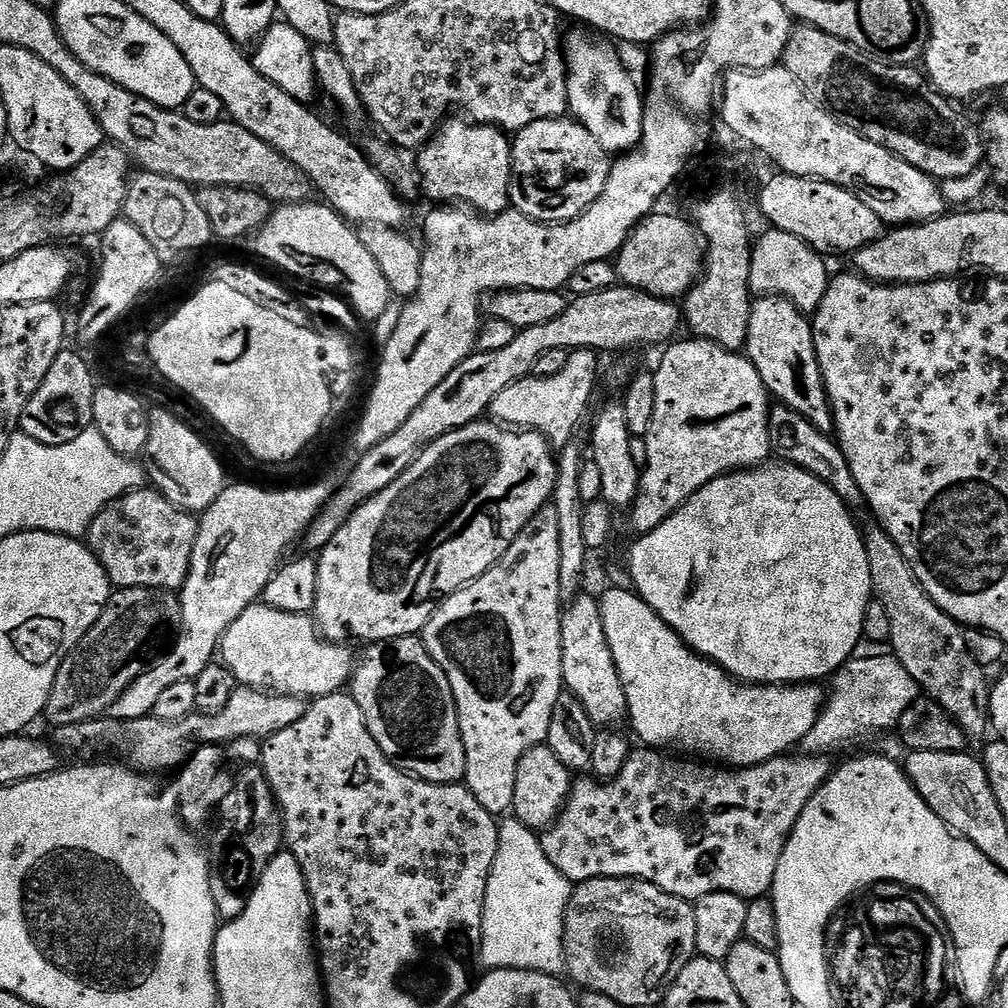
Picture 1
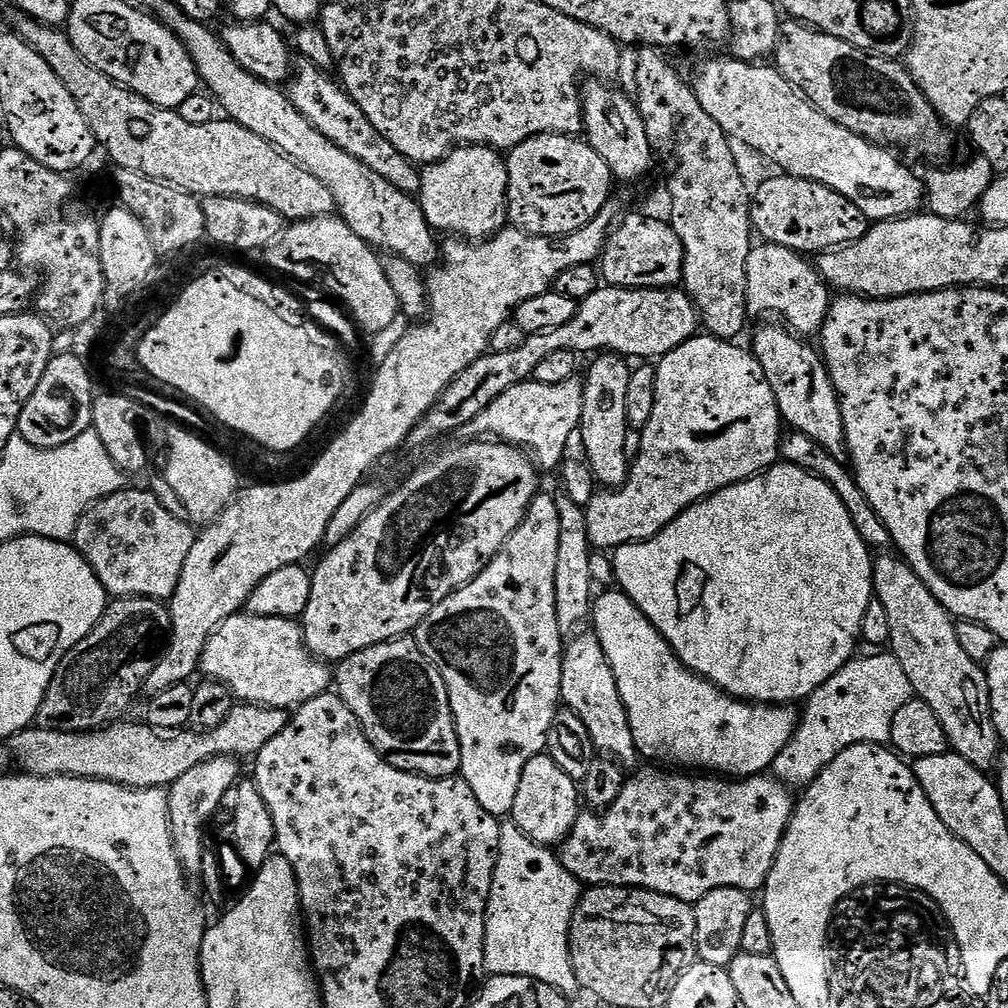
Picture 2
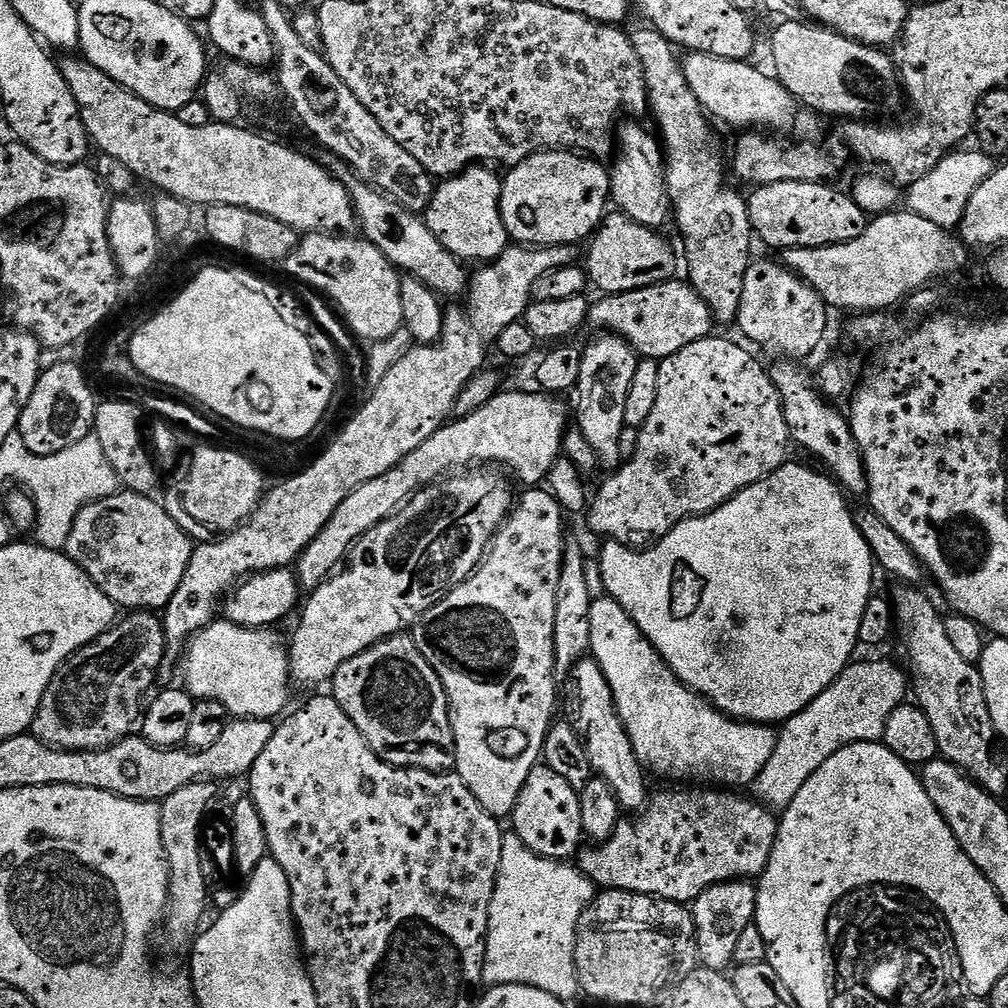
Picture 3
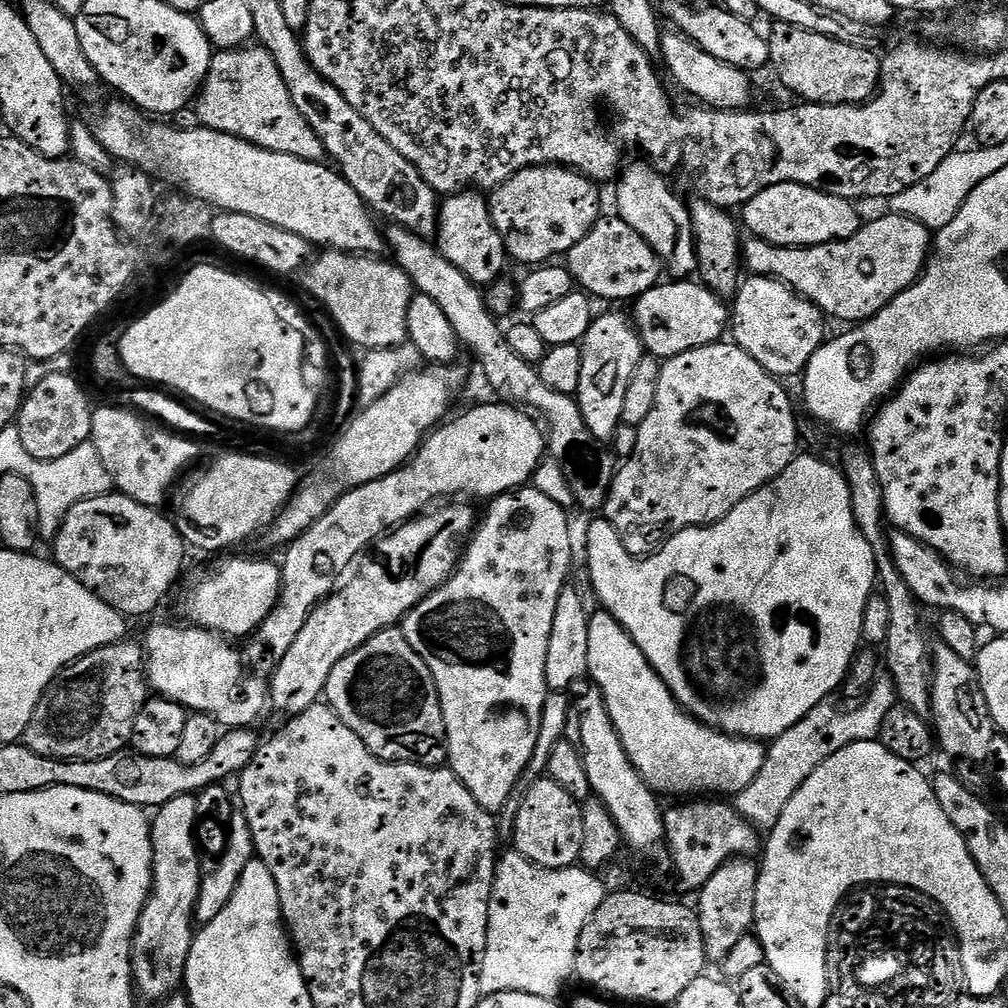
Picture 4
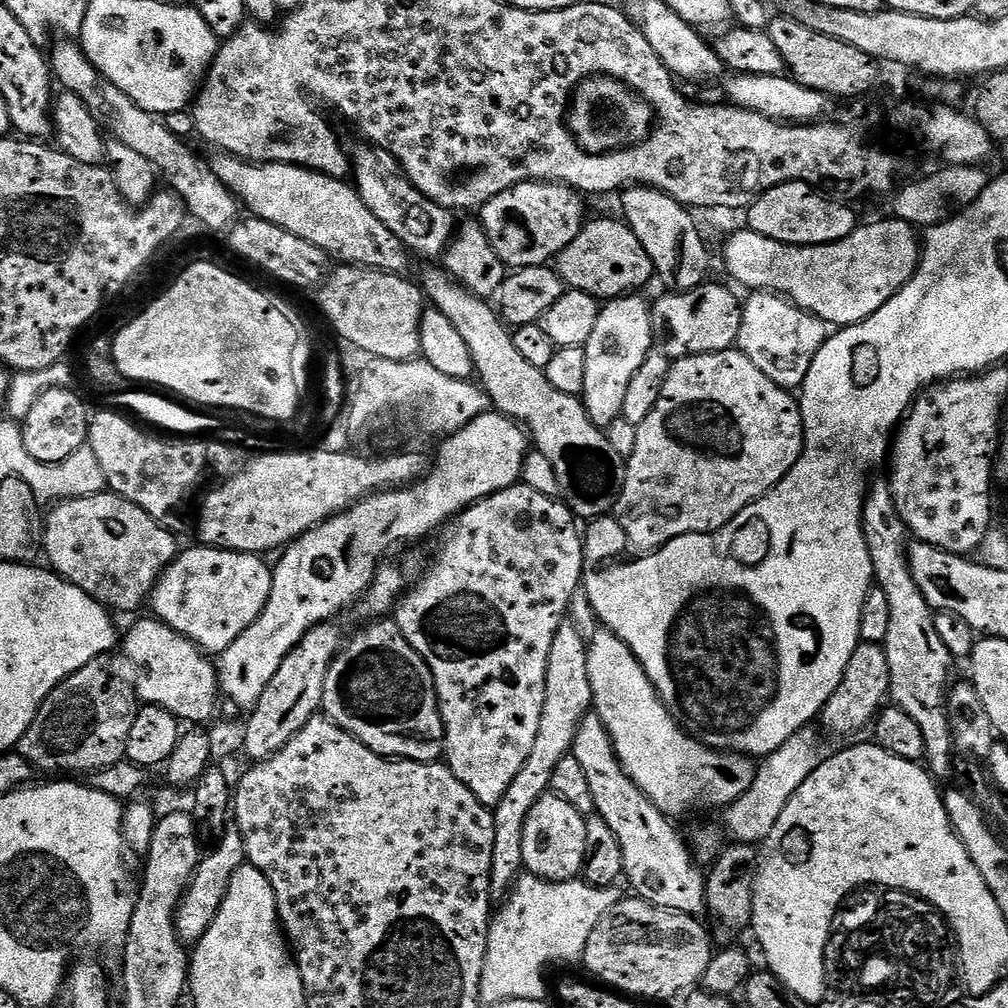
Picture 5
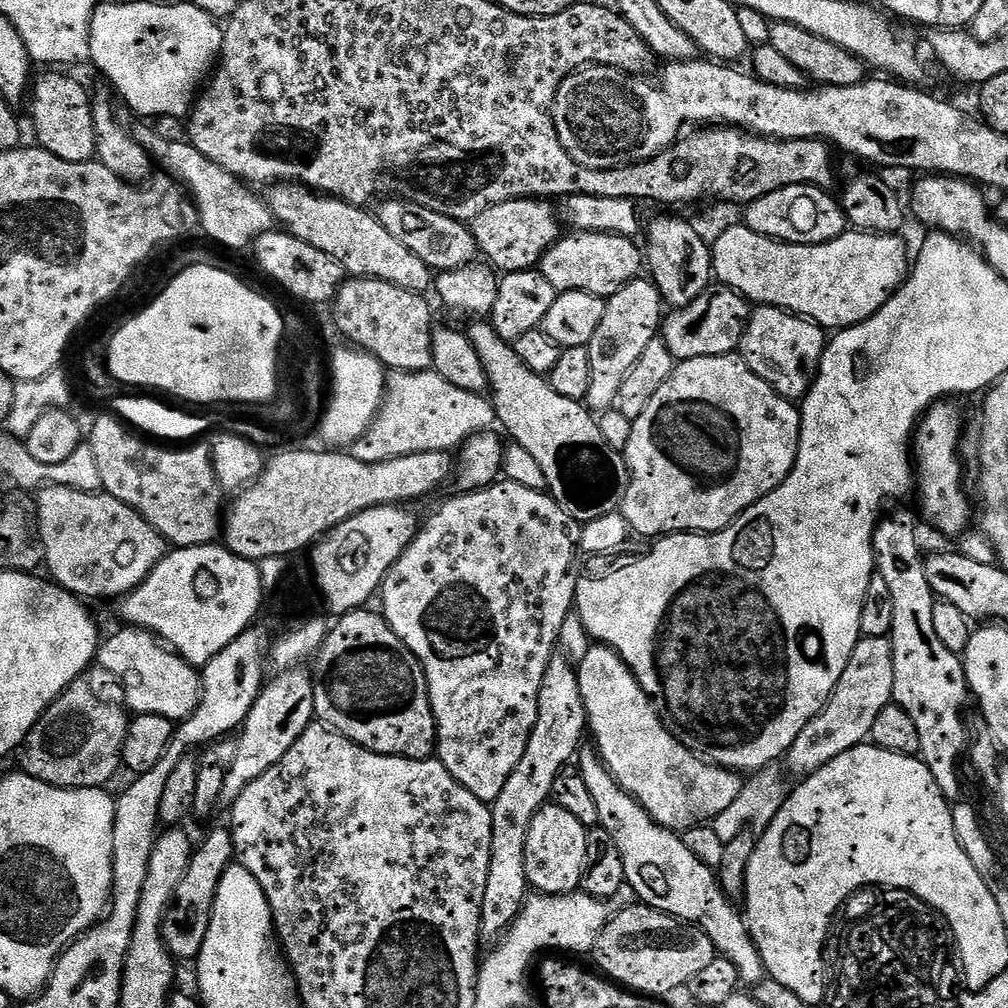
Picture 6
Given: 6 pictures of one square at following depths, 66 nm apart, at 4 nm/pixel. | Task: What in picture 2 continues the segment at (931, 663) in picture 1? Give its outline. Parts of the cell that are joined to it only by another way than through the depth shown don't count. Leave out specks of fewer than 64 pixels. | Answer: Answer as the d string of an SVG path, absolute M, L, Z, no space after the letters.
M888 554L873 559L872 590L874 598L882 602L890 622L890 651L902 662L913 693L938 714L946 730L949 749L966 758L970 766L991 769L997 763L1002 745L992 721L987 671L962 650L956 620L940 605L938 598L930 594L926 582L914 574L907 560L896 554L884 555Z

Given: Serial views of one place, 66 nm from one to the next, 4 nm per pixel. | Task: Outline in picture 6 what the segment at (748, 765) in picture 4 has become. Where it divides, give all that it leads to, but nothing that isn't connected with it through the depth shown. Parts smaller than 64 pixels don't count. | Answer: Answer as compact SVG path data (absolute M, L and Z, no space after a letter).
M593 643L586 658L582 658L578 665L578 682L588 715L587 731L596 739L594 747L600 753L600 759L617 782L632 793L632 797L647 810L650 818L654 818L654 822L663 828L671 828L677 834L684 834L687 828L696 828L704 823L707 825L715 820L718 814L722 814L722 810L731 806L734 798L738 798L744 785L741 773L711 764L709 760L682 746L682 742L678 742L678 738L674 738L668 727L660 721L652 699L644 693L626 662L614 649L607 644Z

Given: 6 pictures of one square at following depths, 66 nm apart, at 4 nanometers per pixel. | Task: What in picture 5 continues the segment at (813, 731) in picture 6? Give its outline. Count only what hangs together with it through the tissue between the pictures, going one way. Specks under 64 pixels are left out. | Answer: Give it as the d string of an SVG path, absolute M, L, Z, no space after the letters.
M861 642L850 654L850 663L846 665L846 674L838 682L838 690L830 694L822 713L822 721L832 732L844 736L847 732L856 732L875 721L881 708L885 707L890 696L890 662L884 653L883 644L865 644Z

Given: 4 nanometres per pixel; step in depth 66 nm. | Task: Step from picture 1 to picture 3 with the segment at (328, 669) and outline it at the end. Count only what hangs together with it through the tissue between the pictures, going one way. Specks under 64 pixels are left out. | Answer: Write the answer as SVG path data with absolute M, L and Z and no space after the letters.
M217 618L188 641L183 664L182 684L187 692L197 701L217 700L232 718L279 717L293 688L289 645L271 627L243 628L227 618Z

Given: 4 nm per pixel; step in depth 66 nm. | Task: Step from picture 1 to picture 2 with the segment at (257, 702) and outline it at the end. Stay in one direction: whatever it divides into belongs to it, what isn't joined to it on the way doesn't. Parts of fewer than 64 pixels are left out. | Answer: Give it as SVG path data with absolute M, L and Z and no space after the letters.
M237 703L232 707L226 720L220 726L214 726L208 731L179 728L169 732L161 732L151 728L146 722L140 724L124 724L117 722L107 728L98 728L94 732L63 732L62 730L46 730L39 726L29 726L18 734L14 734L6 742L10 755L16 759L21 773L30 776L73 776L87 780L105 780L121 784L127 788L163 788L167 789L175 780L182 778L186 770L194 770L207 760L219 756L235 756L237 758L254 758L282 730L290 719L289 713L282 708L267 708L261 704Z

